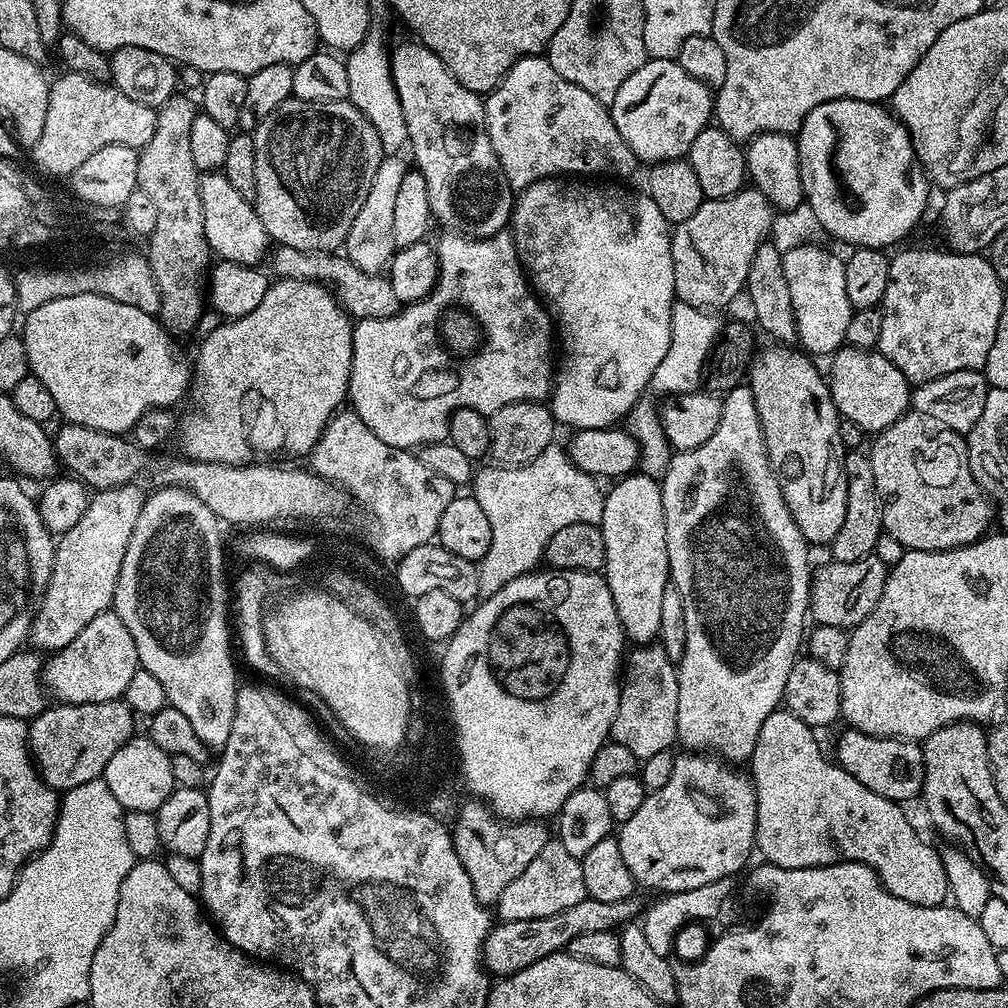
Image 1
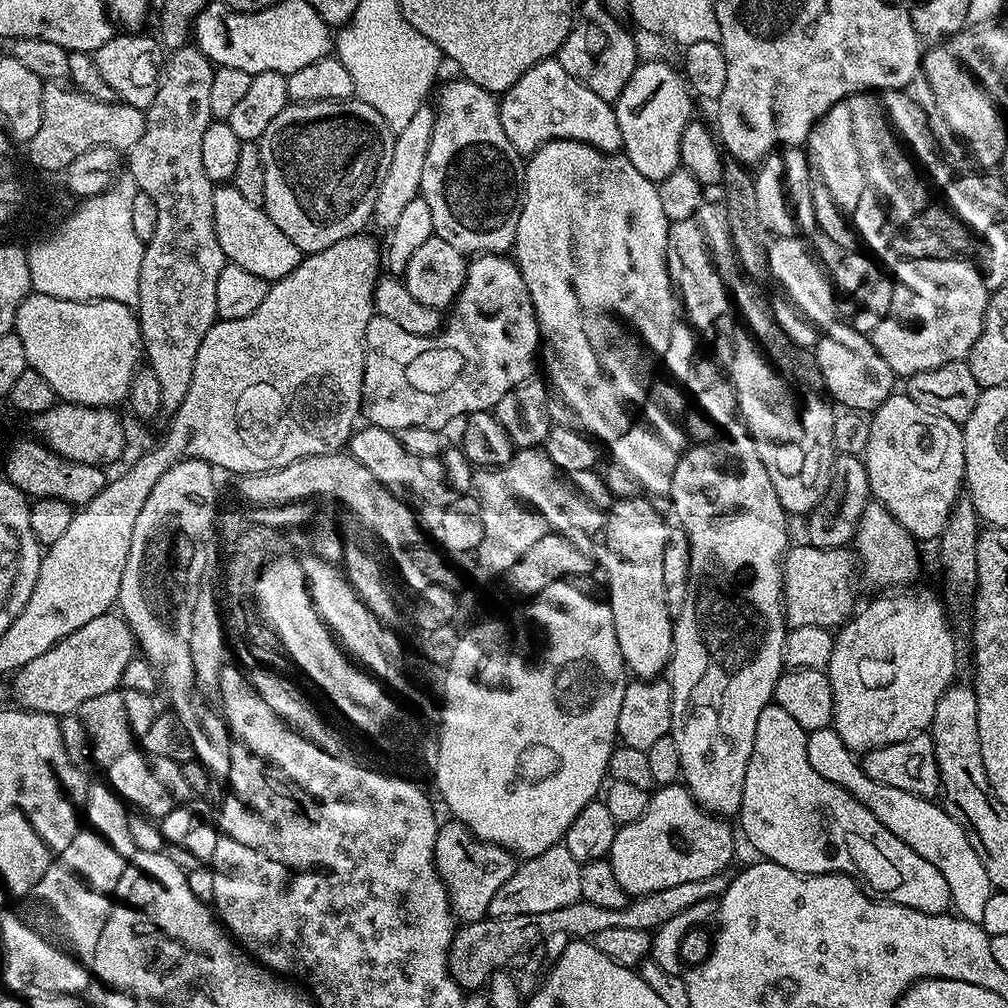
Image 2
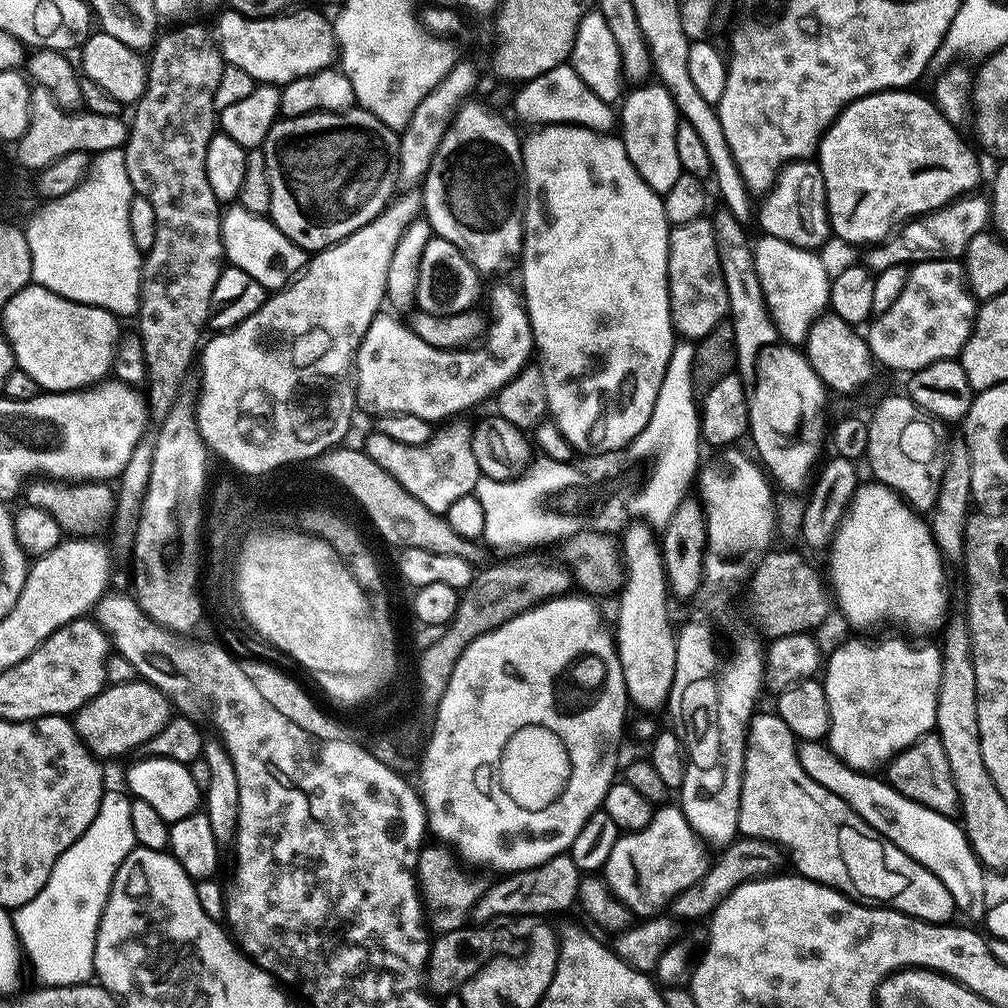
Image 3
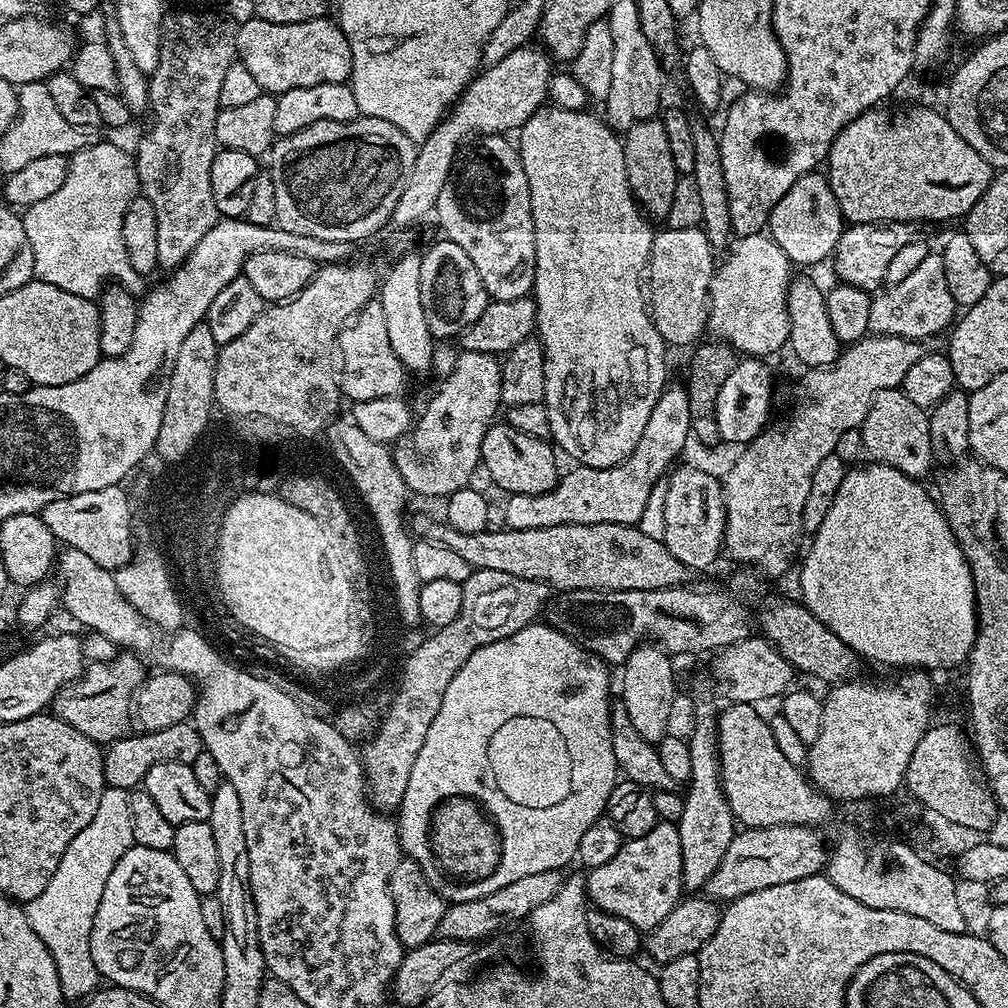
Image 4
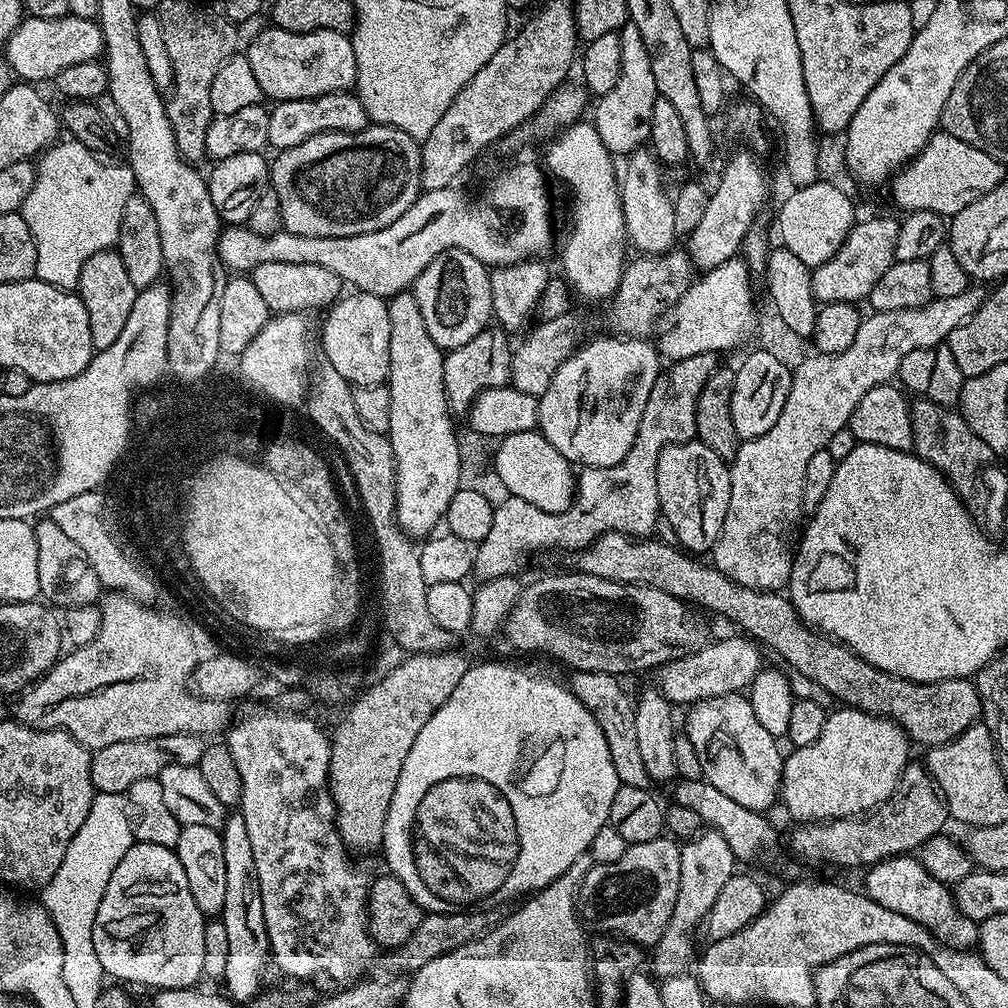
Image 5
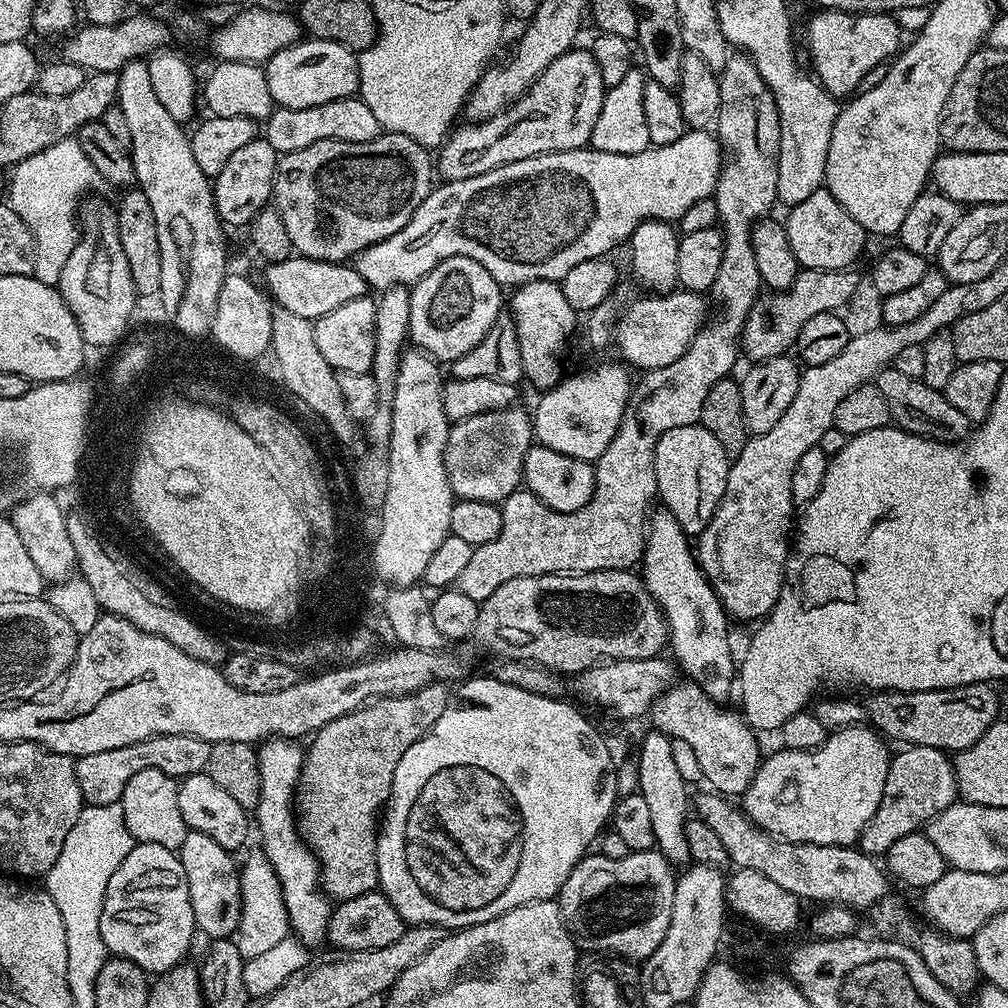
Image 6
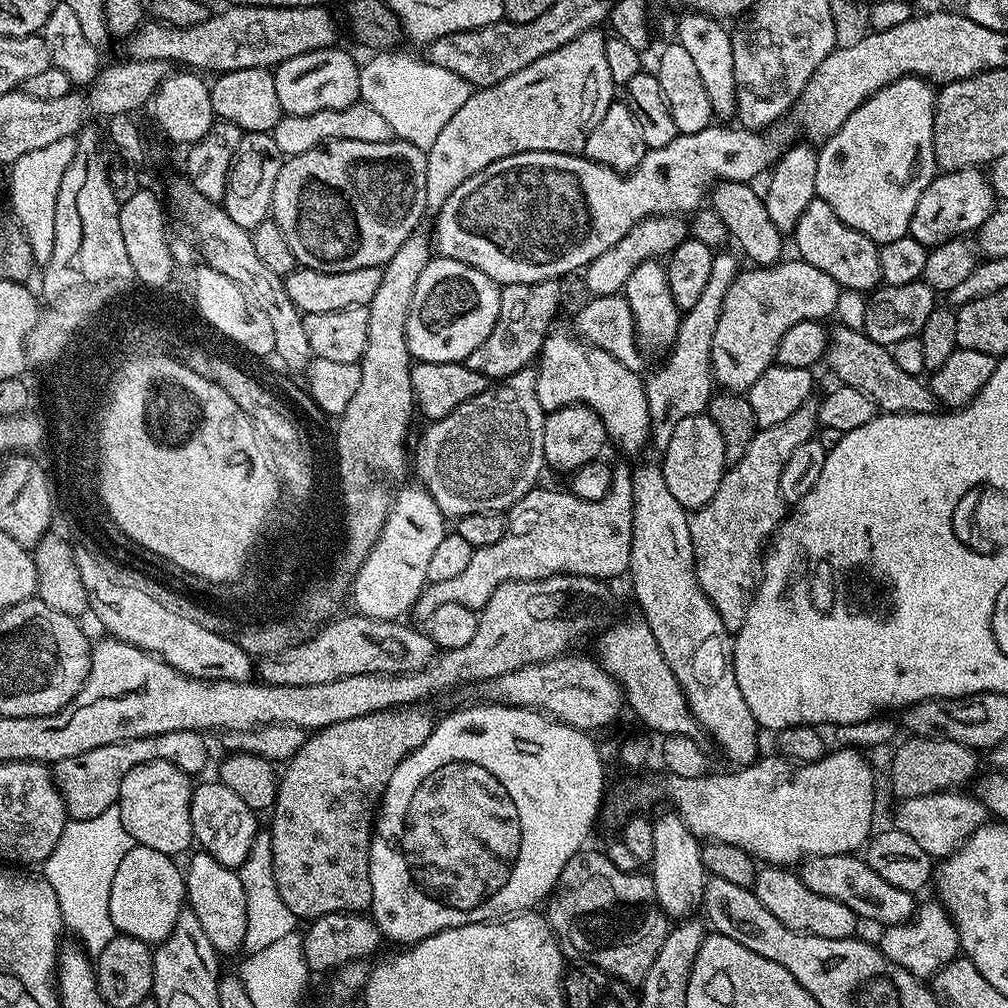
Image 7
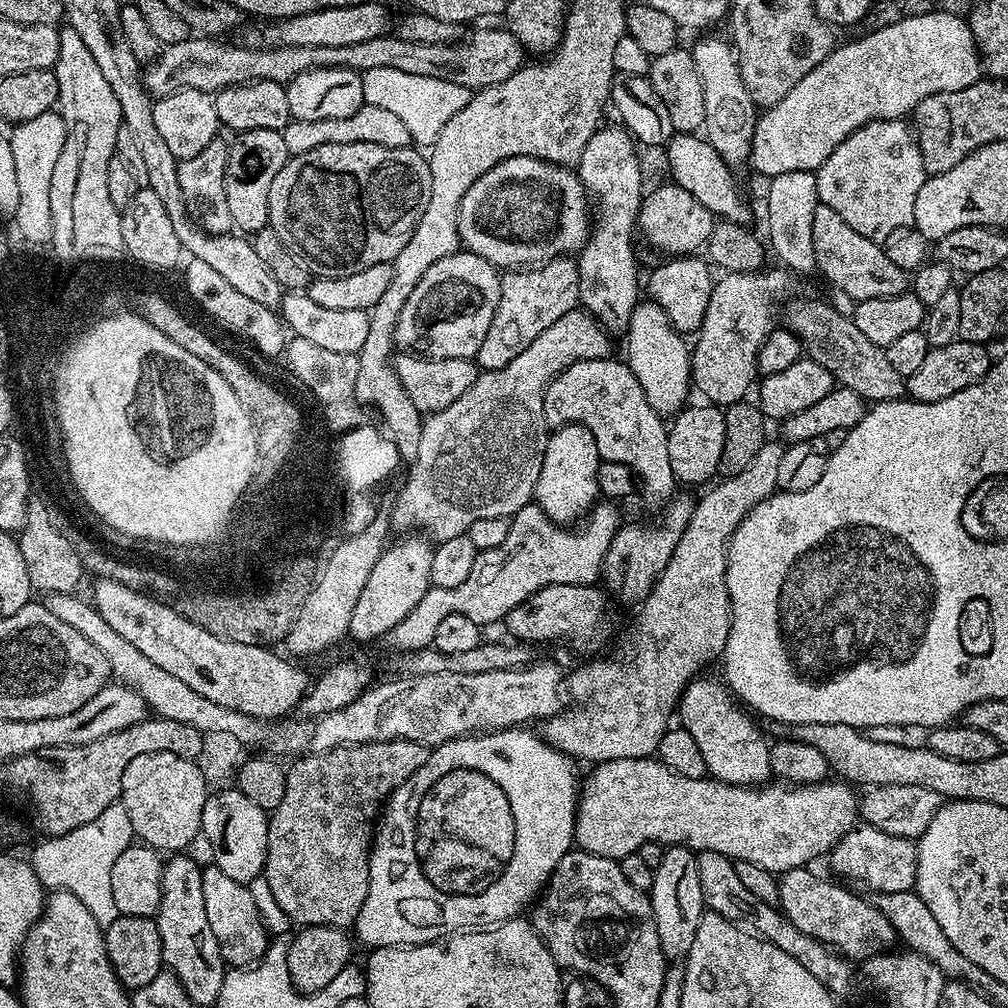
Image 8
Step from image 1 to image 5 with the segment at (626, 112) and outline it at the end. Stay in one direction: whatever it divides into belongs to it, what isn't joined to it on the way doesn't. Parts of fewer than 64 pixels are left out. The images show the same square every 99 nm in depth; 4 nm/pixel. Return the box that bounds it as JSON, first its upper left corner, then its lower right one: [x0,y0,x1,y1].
[618,147,678,256]

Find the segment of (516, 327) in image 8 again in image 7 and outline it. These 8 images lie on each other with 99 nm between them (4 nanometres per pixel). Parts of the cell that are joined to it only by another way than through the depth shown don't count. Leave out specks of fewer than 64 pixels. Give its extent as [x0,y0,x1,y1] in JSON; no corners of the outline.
[466,280,560,382]

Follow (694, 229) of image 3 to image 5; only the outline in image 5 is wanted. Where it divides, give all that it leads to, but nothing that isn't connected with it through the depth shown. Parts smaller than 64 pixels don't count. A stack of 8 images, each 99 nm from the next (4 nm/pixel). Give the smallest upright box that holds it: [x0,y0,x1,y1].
[608,250,694,338]

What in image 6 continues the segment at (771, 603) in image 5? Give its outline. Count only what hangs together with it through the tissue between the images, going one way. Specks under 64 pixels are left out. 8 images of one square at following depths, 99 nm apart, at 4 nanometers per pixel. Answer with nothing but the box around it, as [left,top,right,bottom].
[863,683,1001,754]

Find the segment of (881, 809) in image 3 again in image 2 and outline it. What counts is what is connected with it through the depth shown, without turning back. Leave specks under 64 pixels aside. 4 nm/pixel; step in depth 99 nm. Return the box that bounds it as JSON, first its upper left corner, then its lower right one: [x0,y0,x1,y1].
[807,727,994,924]

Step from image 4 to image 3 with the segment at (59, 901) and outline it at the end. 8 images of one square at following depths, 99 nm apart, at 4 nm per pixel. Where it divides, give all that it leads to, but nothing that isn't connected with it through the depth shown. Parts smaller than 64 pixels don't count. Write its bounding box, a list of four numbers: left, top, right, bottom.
[11,791,137,986]

